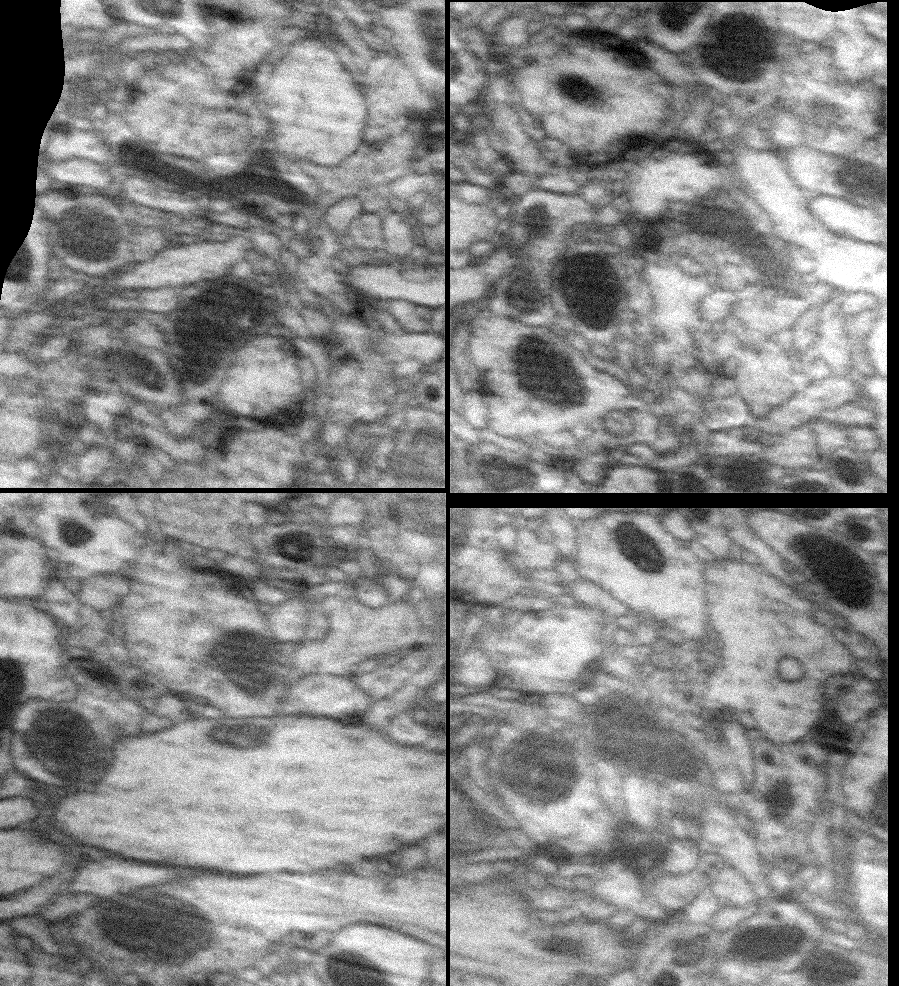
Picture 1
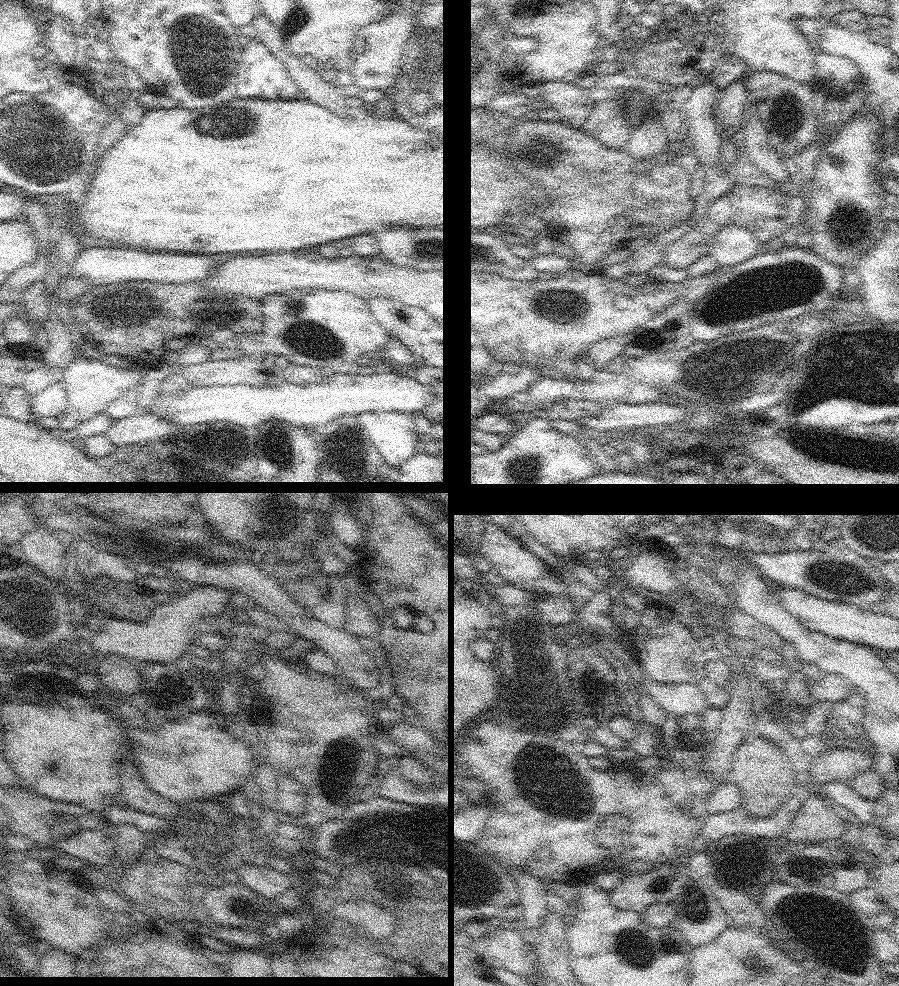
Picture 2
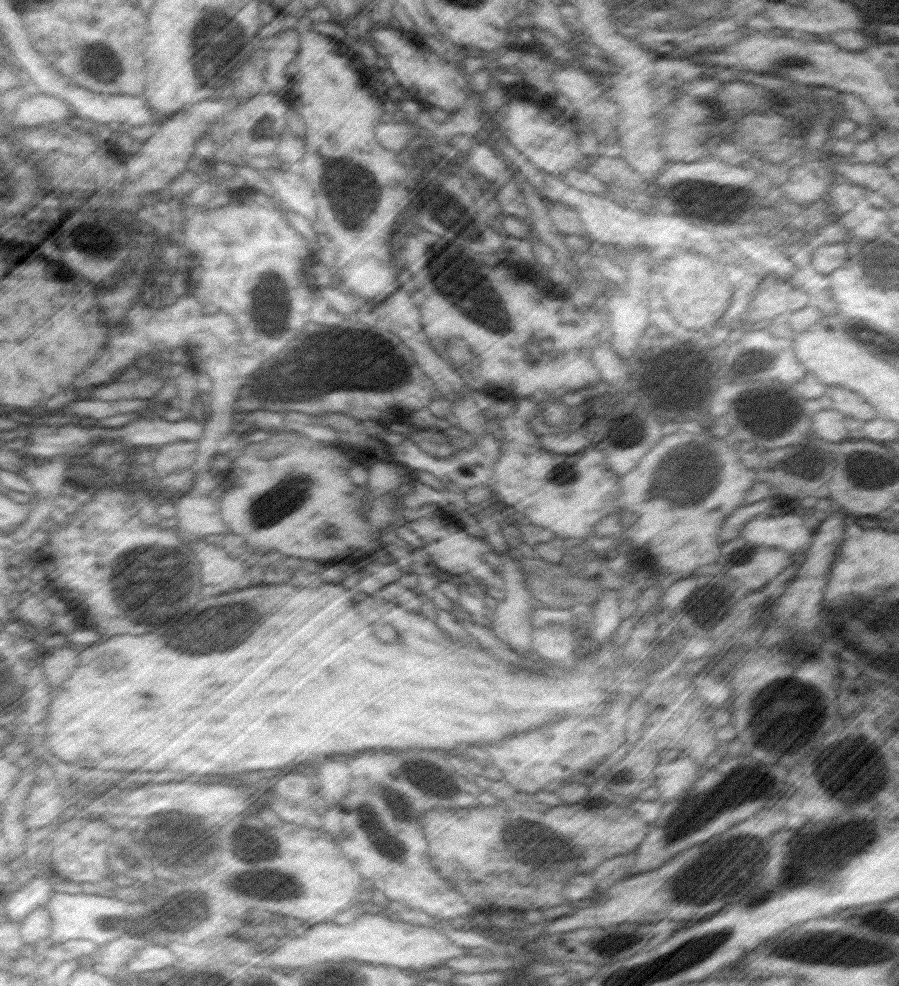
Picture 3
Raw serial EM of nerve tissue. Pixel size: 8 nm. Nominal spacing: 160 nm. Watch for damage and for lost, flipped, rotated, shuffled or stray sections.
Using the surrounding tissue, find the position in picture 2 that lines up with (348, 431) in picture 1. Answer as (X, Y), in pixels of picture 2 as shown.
(299, 811)

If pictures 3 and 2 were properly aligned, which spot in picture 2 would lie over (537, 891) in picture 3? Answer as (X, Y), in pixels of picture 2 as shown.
(569, 357)

